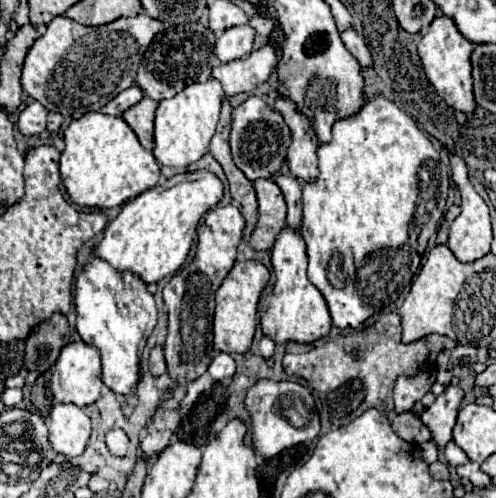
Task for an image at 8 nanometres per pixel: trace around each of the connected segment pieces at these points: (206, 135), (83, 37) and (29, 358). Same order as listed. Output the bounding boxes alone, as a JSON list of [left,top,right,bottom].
[[153,78,225,168],[21,12,163,120],[25,314,71,370]]

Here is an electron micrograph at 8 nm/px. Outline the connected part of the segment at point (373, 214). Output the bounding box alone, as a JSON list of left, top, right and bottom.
[301,96,449,330]

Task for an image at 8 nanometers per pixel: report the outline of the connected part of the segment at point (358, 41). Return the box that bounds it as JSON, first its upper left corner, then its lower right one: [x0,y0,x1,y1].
[341,28,371,66]

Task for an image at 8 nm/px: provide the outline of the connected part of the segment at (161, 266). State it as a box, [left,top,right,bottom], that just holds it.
[93,172,223,286]

